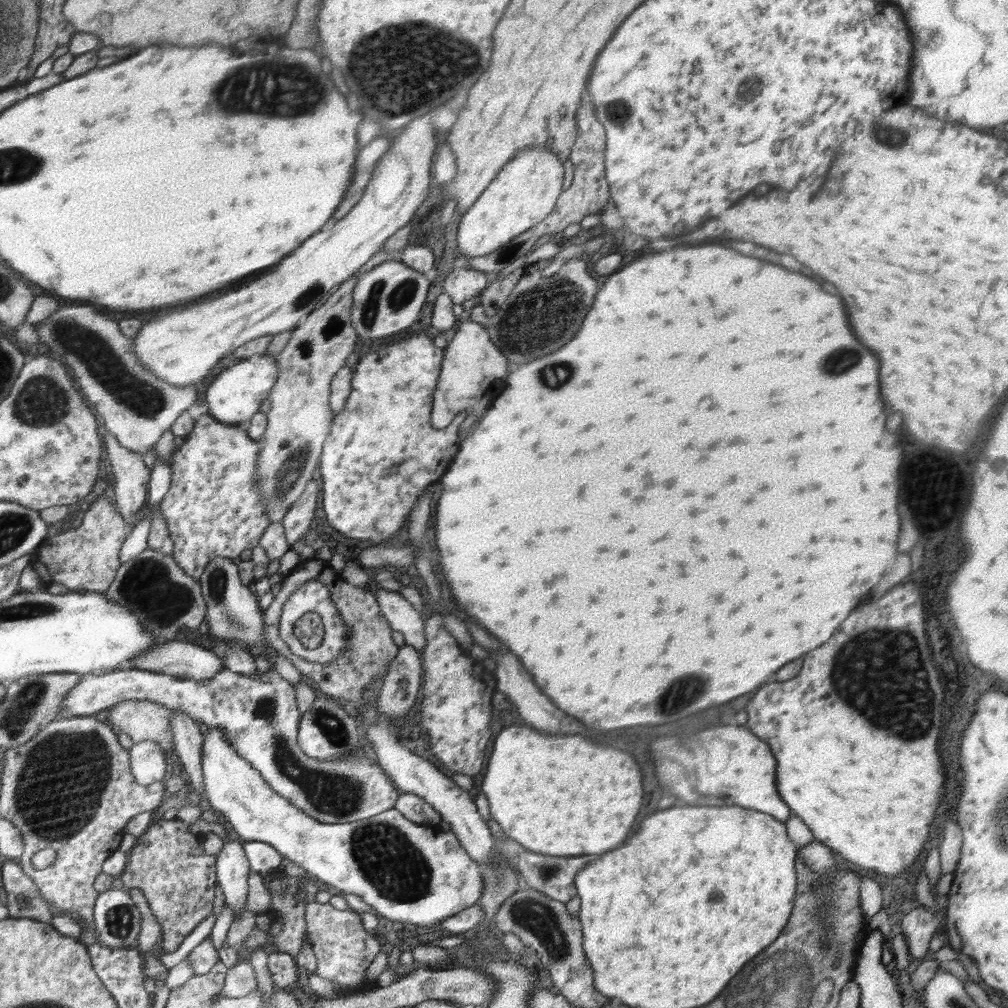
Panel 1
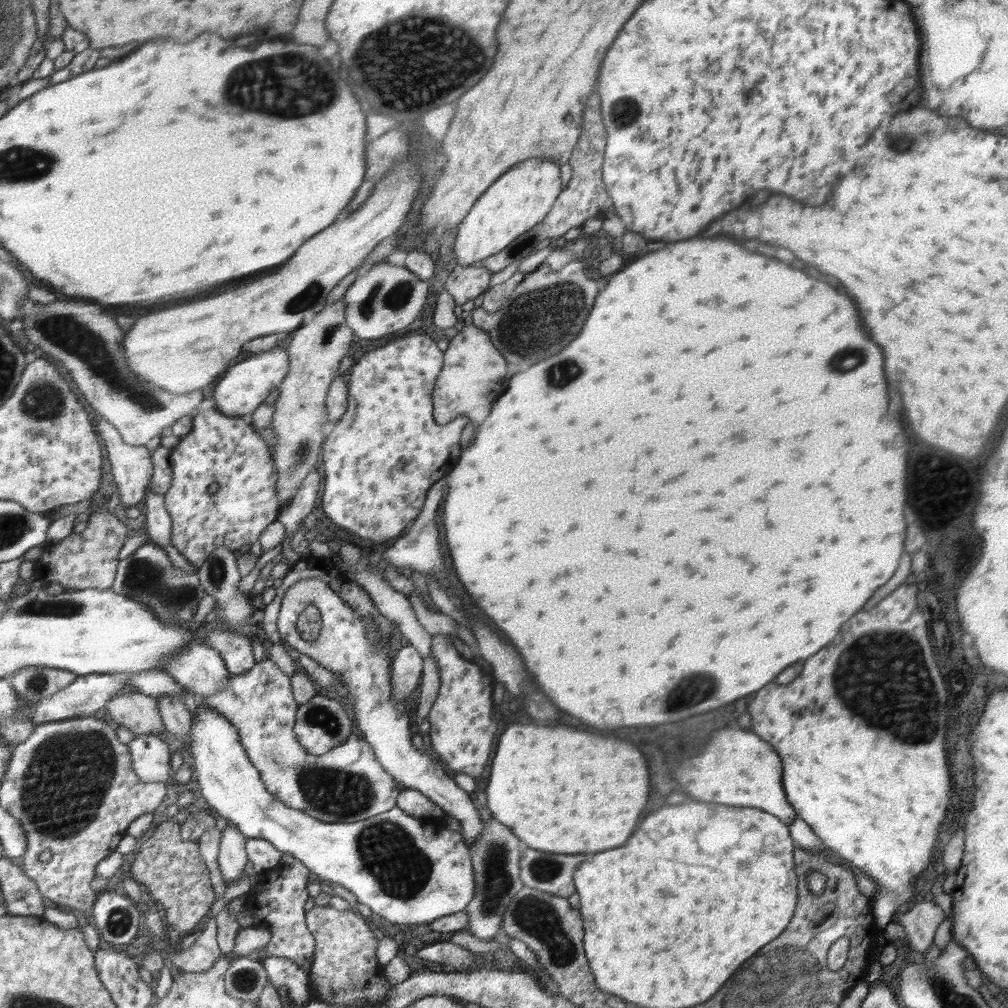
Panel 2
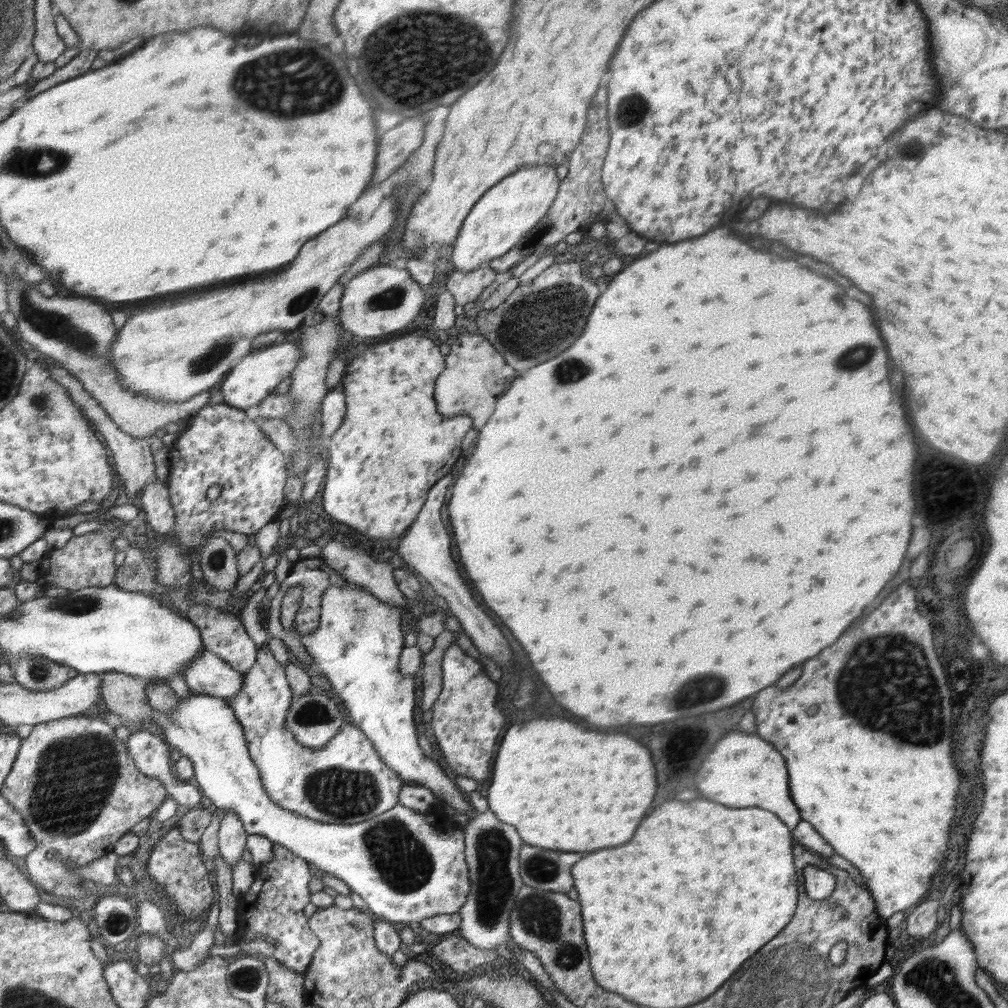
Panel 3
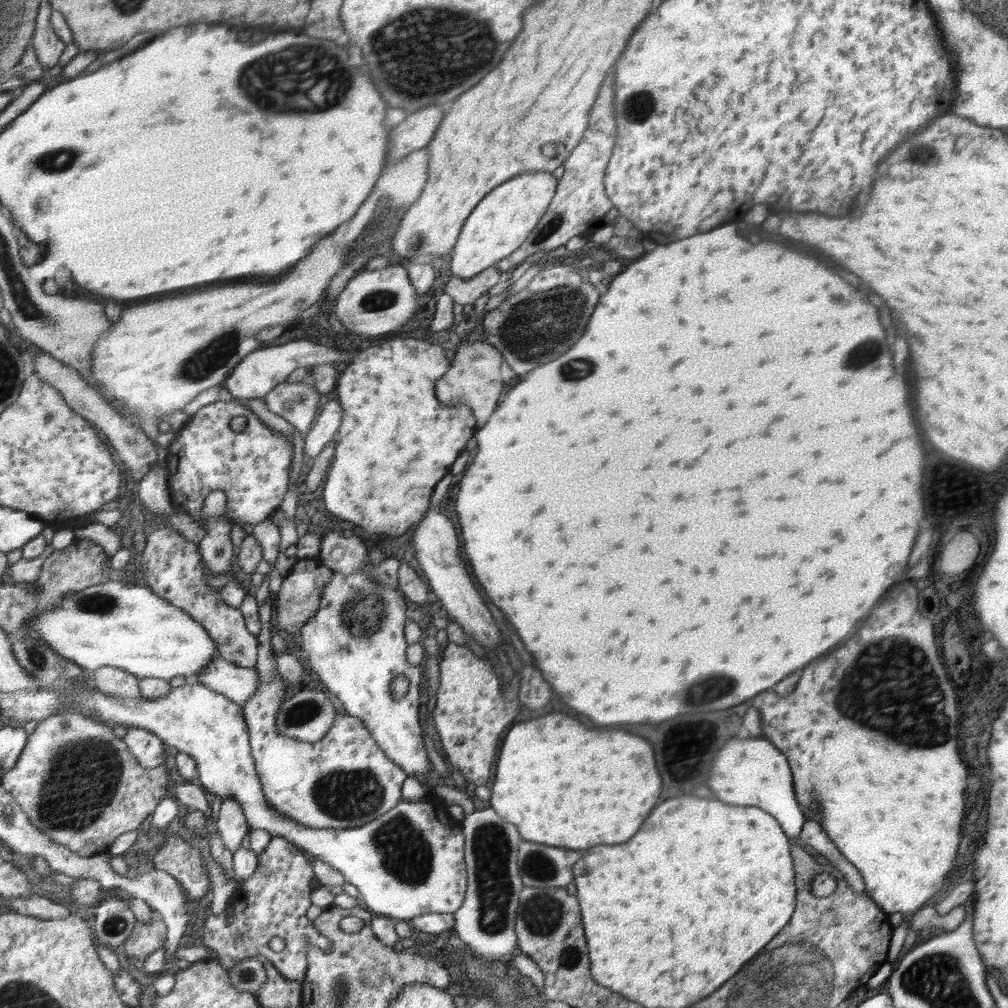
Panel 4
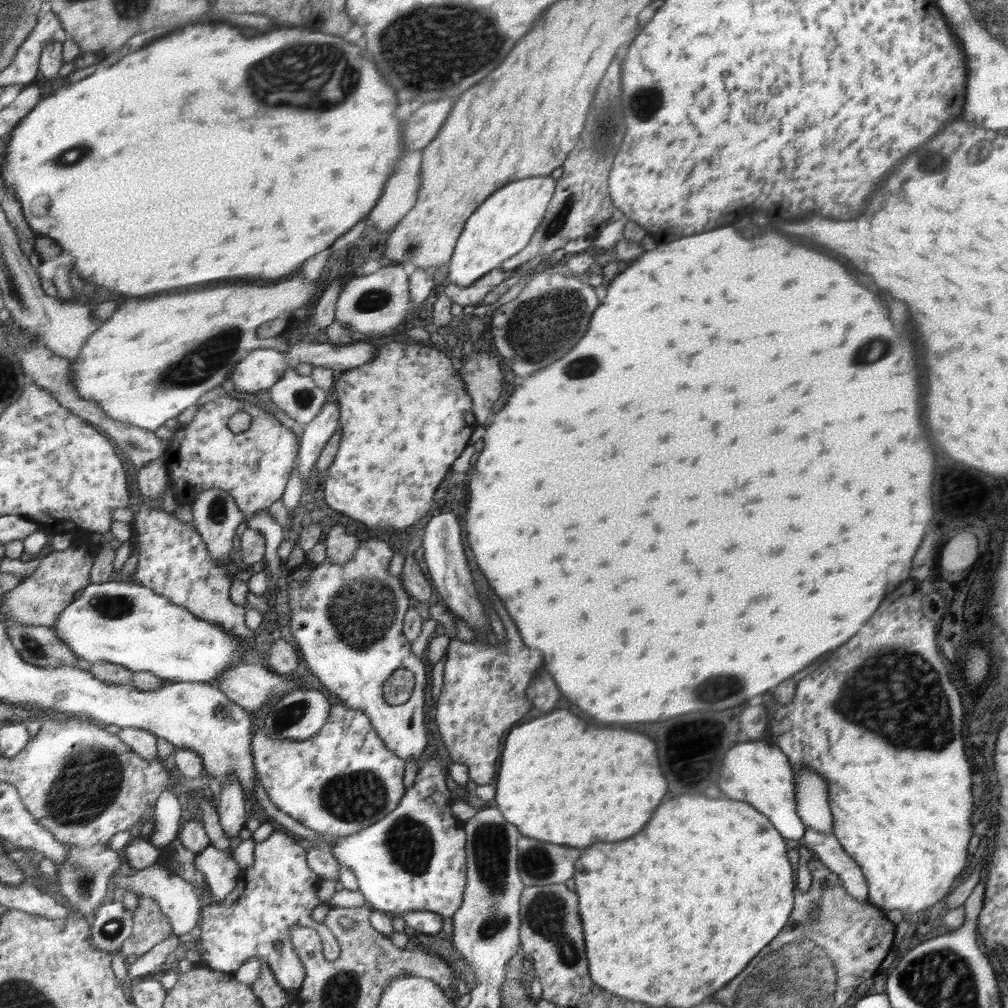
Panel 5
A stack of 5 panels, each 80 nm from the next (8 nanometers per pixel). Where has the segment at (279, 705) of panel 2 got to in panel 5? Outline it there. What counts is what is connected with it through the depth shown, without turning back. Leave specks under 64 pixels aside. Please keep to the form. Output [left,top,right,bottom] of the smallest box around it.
[251,700,405,837]

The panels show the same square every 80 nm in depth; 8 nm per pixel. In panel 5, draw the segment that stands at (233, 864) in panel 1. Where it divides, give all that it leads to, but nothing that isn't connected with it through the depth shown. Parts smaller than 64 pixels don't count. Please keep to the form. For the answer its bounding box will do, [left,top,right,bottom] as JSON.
[216,774,246,838]

